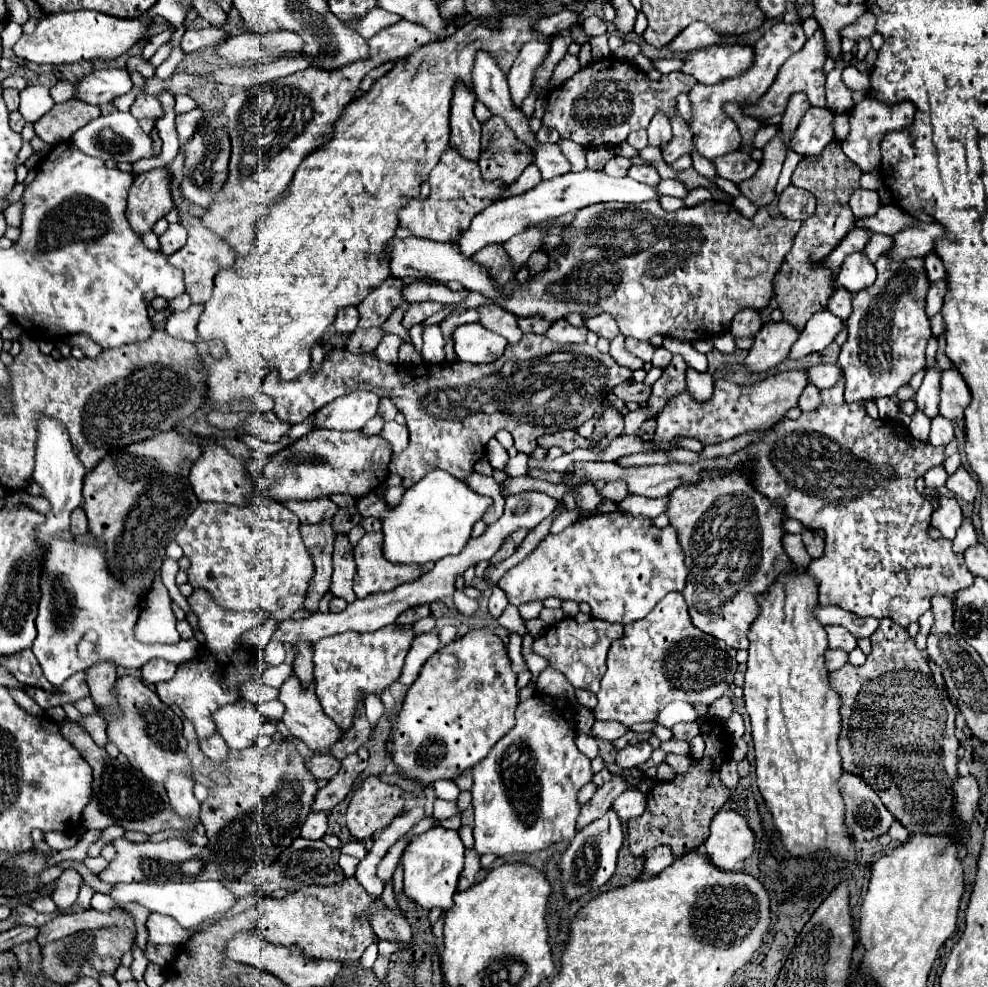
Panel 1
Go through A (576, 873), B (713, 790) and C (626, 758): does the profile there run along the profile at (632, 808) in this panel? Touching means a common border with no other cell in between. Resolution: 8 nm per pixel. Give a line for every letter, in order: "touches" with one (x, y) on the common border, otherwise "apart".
A: touches (618, 816)
B: touches (641, 813)
C: apart

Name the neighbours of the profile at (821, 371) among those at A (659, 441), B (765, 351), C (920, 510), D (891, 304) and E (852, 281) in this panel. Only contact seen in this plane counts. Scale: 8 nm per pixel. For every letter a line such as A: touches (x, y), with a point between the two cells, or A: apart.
A: touches (806, 377)
B: apart
C: touches (833, 385)
D: touches (840, 369)
E: apart

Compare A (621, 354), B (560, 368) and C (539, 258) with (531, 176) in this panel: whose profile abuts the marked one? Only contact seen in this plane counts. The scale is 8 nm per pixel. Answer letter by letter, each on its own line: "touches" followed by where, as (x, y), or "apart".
A: apart
B: apart
C: apart

